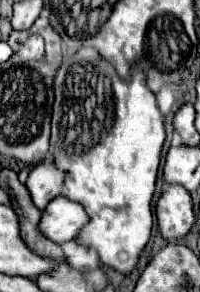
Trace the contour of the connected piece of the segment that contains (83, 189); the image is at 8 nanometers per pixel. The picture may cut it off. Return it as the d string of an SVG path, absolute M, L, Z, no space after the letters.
M78 49L72 57L64 57L54 79L54 95L56 99L52 109L50 153L54 157L56 169L64 171L62 195L70 201L80 203L88 213L88 223L78 231L76 243L96 249L102 265L122 275L130 275L132 269L138 265L140 253L150 239L150 201L154 195L160 153L166 137L164 119L158 111L156 97L146 87L146 75L140 69L134 69L130 81L124 81L116 75L114 67L108 61L104 61L94 49Z

